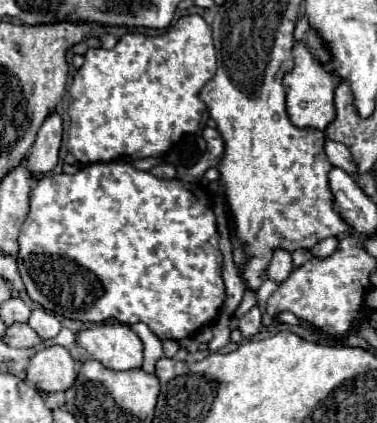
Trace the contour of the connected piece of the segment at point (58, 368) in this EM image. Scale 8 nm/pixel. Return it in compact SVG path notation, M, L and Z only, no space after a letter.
M62 345L38 349L28 361L26 379L48 393L66 391L76 379L76 361Z

